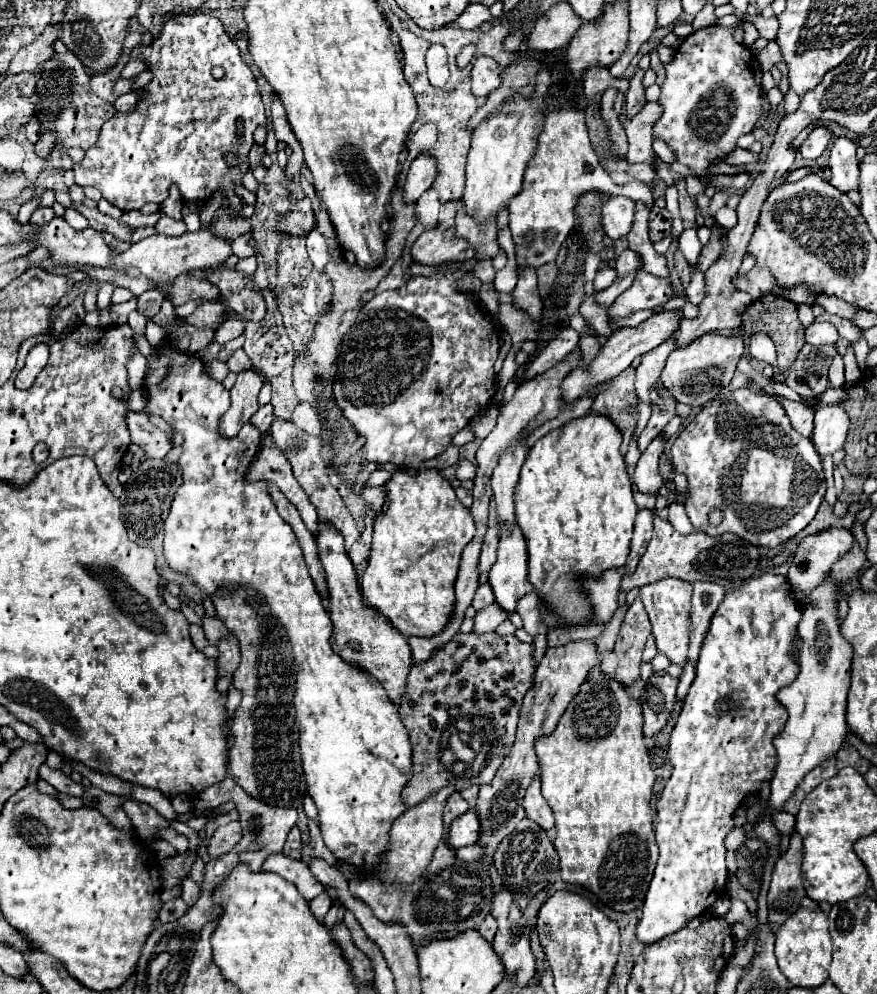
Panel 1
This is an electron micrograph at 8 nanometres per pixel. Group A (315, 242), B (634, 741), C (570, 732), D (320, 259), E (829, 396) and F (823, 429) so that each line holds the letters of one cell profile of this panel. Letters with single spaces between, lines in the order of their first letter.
A D
B C
E
F

